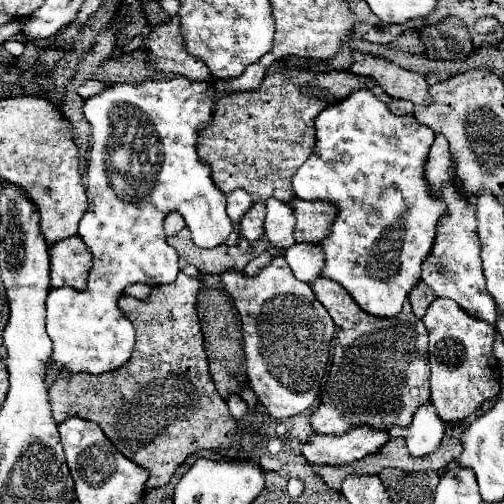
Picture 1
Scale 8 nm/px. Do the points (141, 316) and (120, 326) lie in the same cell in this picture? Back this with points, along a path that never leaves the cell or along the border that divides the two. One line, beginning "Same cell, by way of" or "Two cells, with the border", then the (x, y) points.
Two cells, with the border (97, 376), (121, 368), (130, 360), (133, 354), (135, 328), (131, 320), (126, 318), (118, 304), (118, 300), (123, 295)

